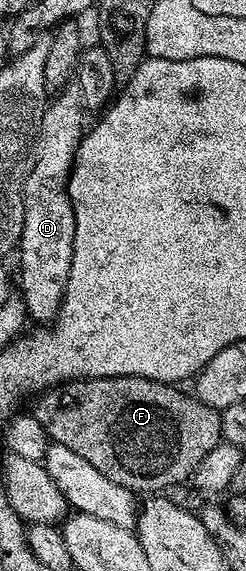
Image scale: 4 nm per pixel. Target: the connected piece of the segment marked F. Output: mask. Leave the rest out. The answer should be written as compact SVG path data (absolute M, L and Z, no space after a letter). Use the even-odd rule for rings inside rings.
M132 375L80 379L42 392L34 400L33 414L45 429L51 443L60 443L65 445L65 449L73 449L77 457L85 457L85 461L89 461L93 469L105 473L109 481L117 481L117 485L132 493L163 493L167 491L166 487L182 479L190 480L197 465L201 465L201 461L221 441L220 412L200 403L190 394L187 395L182 395L172 384Z

